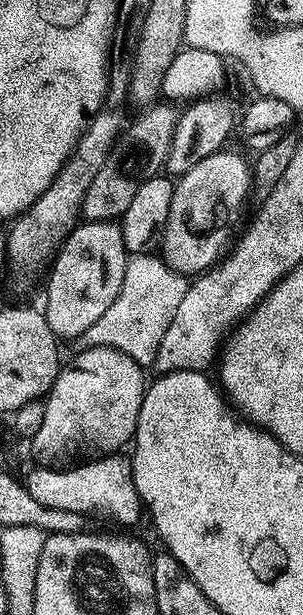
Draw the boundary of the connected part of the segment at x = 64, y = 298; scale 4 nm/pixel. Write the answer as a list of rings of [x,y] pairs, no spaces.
[[[84,221],[66,237],[47,272],[48,296],[42,304],[46,321],[57,340],[79,340],[86,329],[90,329],[90,325],[94,325],[94,321],[98,321],[98,317],[102,317],[102,313],[114,305],[114,297],[118,297],[118,289],[122,289],[129,254],[115,222]]]

